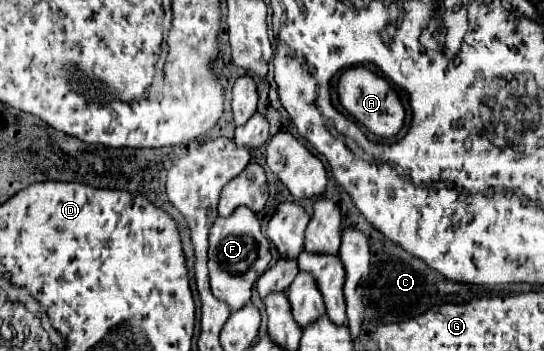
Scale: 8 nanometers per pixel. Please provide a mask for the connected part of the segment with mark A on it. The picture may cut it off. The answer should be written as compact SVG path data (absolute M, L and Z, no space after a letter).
M351 67L339 77L339 101L341 105L361 123L365 125L373 135L377 137L393 137L403 129L405 123L405 107L401 103L399 93L393 89L393 85L379 77L377 73L365 69L365 67Z

